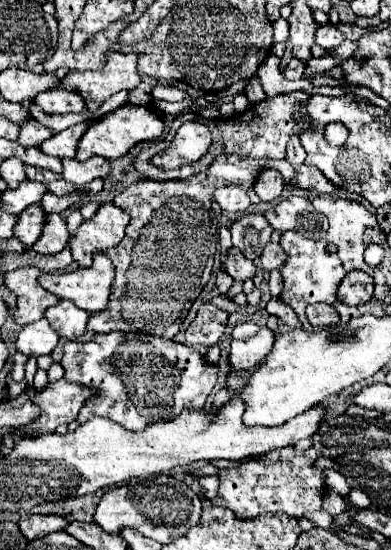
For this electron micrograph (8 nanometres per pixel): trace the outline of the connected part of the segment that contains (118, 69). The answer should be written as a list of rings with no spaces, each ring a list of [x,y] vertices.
[[[108,52],[102,70],[72,70],[56,88],[68,88],[80,92],[86,102],[86,110],[94,112],[106,98],[118,90],[132,90],[140,84],[136,70],[136,54]]]

